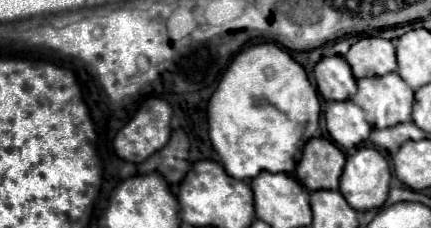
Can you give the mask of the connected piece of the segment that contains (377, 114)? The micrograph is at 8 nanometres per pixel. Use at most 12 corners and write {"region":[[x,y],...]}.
{"region":[[397,73],[357,81],[373,127],[411,121],[413,89]]}

